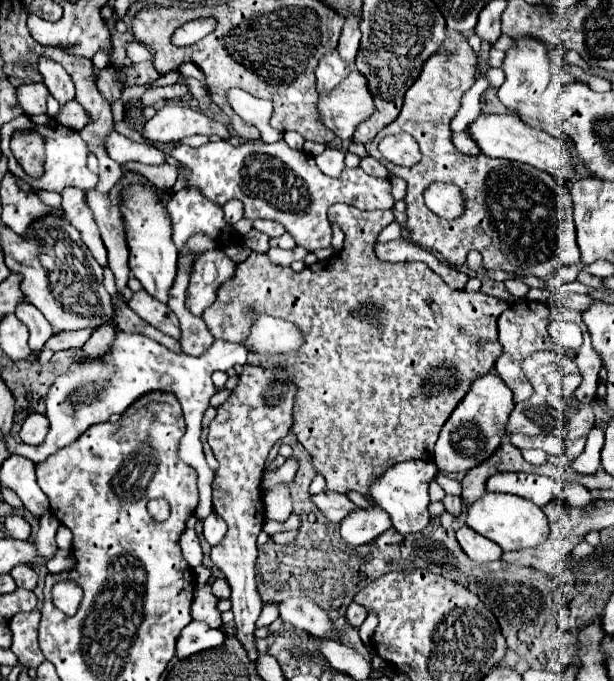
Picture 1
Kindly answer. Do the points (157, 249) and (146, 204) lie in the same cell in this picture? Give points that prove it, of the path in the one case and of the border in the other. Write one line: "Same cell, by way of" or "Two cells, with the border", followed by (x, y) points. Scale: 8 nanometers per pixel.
Same cell, by way of (154, 227)

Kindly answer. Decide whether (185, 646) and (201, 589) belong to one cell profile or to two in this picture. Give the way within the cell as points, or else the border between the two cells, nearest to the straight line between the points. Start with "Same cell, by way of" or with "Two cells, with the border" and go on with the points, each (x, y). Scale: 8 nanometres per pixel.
Two cells, with the border (193, 621), (198, 621), (207, 624), (208, 626), (210, 626), (210, 628), (213, 629), (224, 629)

